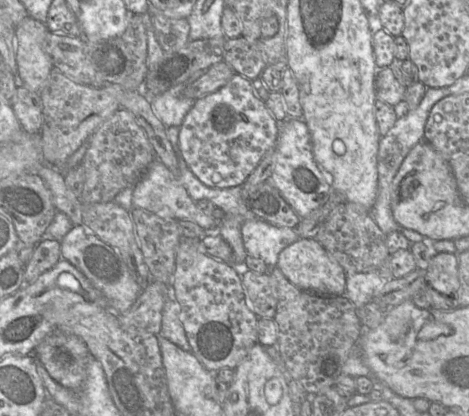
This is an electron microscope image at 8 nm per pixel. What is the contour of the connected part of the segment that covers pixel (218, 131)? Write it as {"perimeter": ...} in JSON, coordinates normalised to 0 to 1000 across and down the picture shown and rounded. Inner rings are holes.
{"perimeter":[[[501,175],[473,212],[416,243],[384,303],[382,351],[399,399],[431,440],[454,452],[488,452],[516,447],[565,368],[586,351],[593,320],[595,293],[544,226],[535,195]]]}

